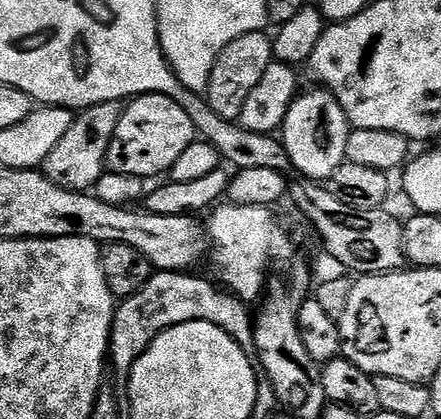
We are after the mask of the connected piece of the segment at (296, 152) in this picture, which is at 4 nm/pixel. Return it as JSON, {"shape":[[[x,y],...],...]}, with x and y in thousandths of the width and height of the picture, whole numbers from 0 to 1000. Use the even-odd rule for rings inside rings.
{"shape":[[[730,205],[707,212],[707,220],[680,217],[655,253],[655,272],[646,272],[637,308],[637,332],[660,399],[669,411],[680,411],[680,422],[707,434],[741,434],[787,379],[782,339],[791,339],[798,301],[787,289],[782,263],[773,263],[773,243],[764,243],[753,220]]]}

